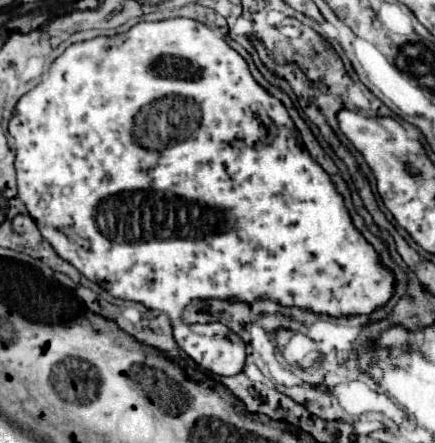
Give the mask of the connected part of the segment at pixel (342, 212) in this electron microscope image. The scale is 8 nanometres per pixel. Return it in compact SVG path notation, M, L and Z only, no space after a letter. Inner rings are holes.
M175 17L155 23L141 21L123 35L95 37L91 41L73 43L71 47L65 49L61 57L55 59L51 69L45 73L43 81L19 99L15 107L15 115L9 123L9 133L15 139L15 151L17 151L15 169L17 169L19 197L27 205L27 211L37 223L41 235L53 245L57 255L69 261L73 267L77 267L87 279L97 281L109 295L117 299L143 303L149 309L165 311L172 322L173 336L179 347L197 365L201 365L203 369L215 375L237 375L243 369L245 343L241 341L239 335L235 333L231 335L231 331L223 323L186 326L182 321L183 307L189 305L189 301L193 299L221 299L233 303L237 301L255 303L257 299L271 299L283 307L299 307L313 311L317 315L355 317L355 315L371 315L375 309L385 307L395 293L393 271L389 271L381 263L375 247L353 225L351 215L343 203L343 197L335 189L331 177L317 161L313 161L313 157L303 149L301 141L297 145L295 125L285 105L253 79L247 61L237 51L231 49L223 37L219 37L215 31L205 27L205 23L201 21L185 19L185 17ZM265 119L269 119L269 123L273 125L272 139L269 139L269 127Z

